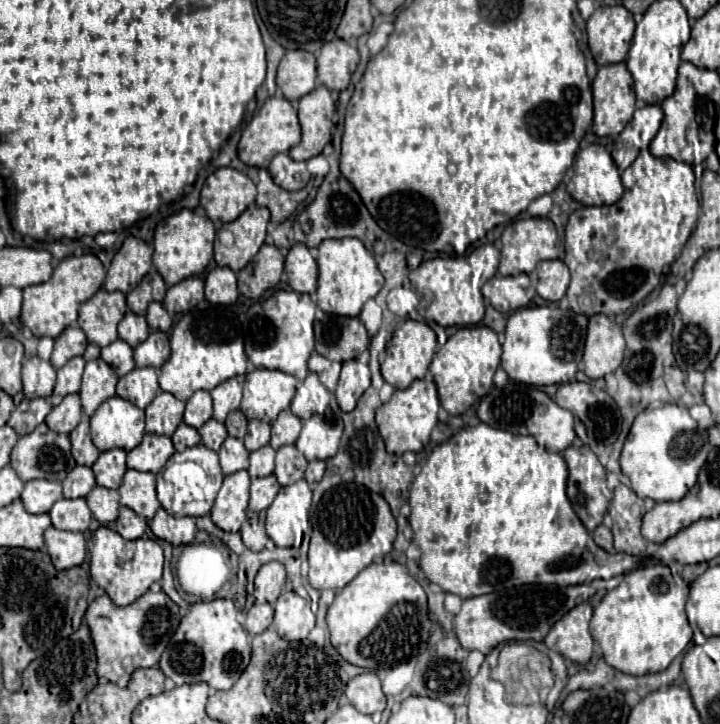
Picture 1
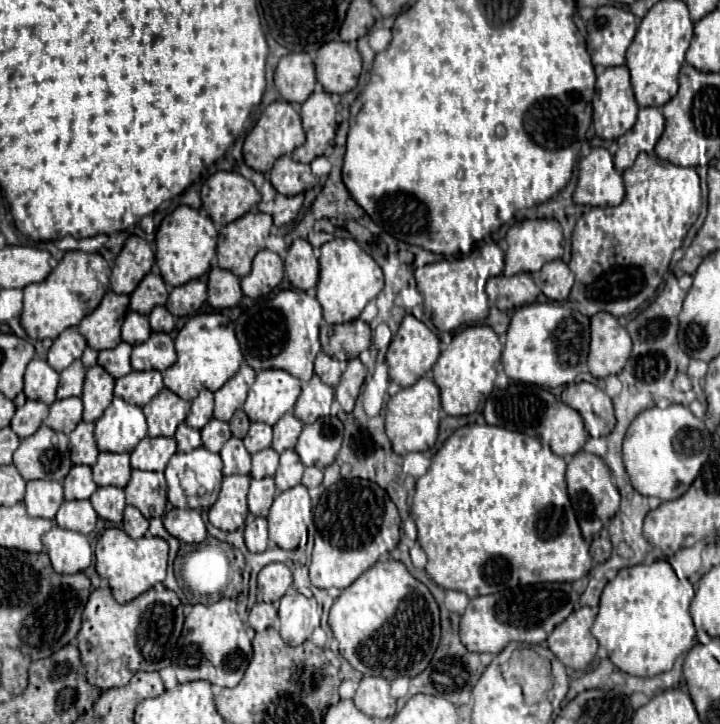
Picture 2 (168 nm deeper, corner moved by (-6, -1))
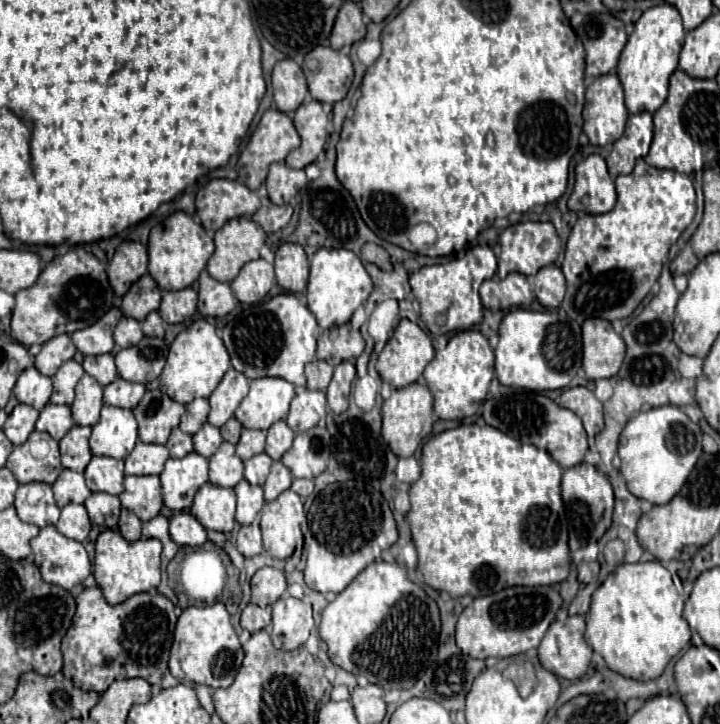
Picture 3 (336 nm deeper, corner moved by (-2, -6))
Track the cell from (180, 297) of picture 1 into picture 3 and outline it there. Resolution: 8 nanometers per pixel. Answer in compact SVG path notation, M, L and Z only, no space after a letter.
M192 287L180 291L166 291L162 295L158 313L166 323L184 323L196 313L196 303L198 295Z

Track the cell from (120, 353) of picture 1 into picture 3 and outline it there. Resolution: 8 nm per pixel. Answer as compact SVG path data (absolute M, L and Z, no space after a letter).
M114 353L86 357L82 367L90 377L94 377L98 383L102 383L102 387L106 387L114 379L118 379L118 373L116 373L116 367L114 367Z

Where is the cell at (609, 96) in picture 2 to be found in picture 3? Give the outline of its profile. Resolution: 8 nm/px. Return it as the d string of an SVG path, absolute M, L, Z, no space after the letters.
M616 73L602 75L586 89L584 133L592 145L608 145L622 137L628 111L624 107L624 91Z

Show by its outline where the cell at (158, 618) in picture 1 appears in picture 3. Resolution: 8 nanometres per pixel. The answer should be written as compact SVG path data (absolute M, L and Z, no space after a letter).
M86 587L76 597L76 613L62 639L62 673L76 687L96 693L104 693L112 681L132 677L142 677L150 685L160 685L162 675L168 671L174 627L174 605L156 589L110 605L98 587Z

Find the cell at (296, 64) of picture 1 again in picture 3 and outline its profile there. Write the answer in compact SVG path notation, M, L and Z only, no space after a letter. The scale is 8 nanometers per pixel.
M292 59L278 61L272 71L272 89L278 111L282 113L296 111L308 95L306 79L300 65L294 63Z

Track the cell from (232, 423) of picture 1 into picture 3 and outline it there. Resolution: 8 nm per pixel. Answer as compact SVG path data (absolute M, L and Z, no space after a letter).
M232 417L232 419L228 419L222 427L220 427L220 433L222 433L222 439L224 441L228 441L228 443L238 443L238 439L240 439L240 431L242 431L242 425Z

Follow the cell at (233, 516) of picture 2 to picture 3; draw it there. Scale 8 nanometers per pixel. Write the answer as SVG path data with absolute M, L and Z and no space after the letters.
M204 483L192 503L192 515L206 527L220 533L230 533L234 527L236 495L232 489Z

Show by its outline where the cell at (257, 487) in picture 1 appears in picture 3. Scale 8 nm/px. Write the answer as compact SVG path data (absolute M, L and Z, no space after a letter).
M240 481L236 487L236 521L240 525L250 525L258 517L260 509L264 507L264 493L262 487L254 487L246 481Z

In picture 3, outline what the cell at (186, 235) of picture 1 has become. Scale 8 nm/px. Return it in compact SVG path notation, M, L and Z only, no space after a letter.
M176 211L150 231L148 273L154 277L160 289L186 289L198 279L212 253L214 241L206 235L204 227L184 211Z

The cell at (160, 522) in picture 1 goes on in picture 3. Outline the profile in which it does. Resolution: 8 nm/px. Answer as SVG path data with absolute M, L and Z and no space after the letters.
M178 513L170 519L170 537L180 547L202 547L206 543L206 529L192 513Z

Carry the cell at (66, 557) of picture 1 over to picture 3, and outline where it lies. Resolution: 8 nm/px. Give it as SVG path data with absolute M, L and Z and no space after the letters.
M54 525L40 529L30 545L34 563L46 583L54 583L70 591L92 573L84 545L64 537Z

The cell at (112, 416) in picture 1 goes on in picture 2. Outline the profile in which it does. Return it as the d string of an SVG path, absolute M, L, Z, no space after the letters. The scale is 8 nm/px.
M114 398L96 420L96 442L100 452L132 452L136 444L146 438L146 418L140 406Z

